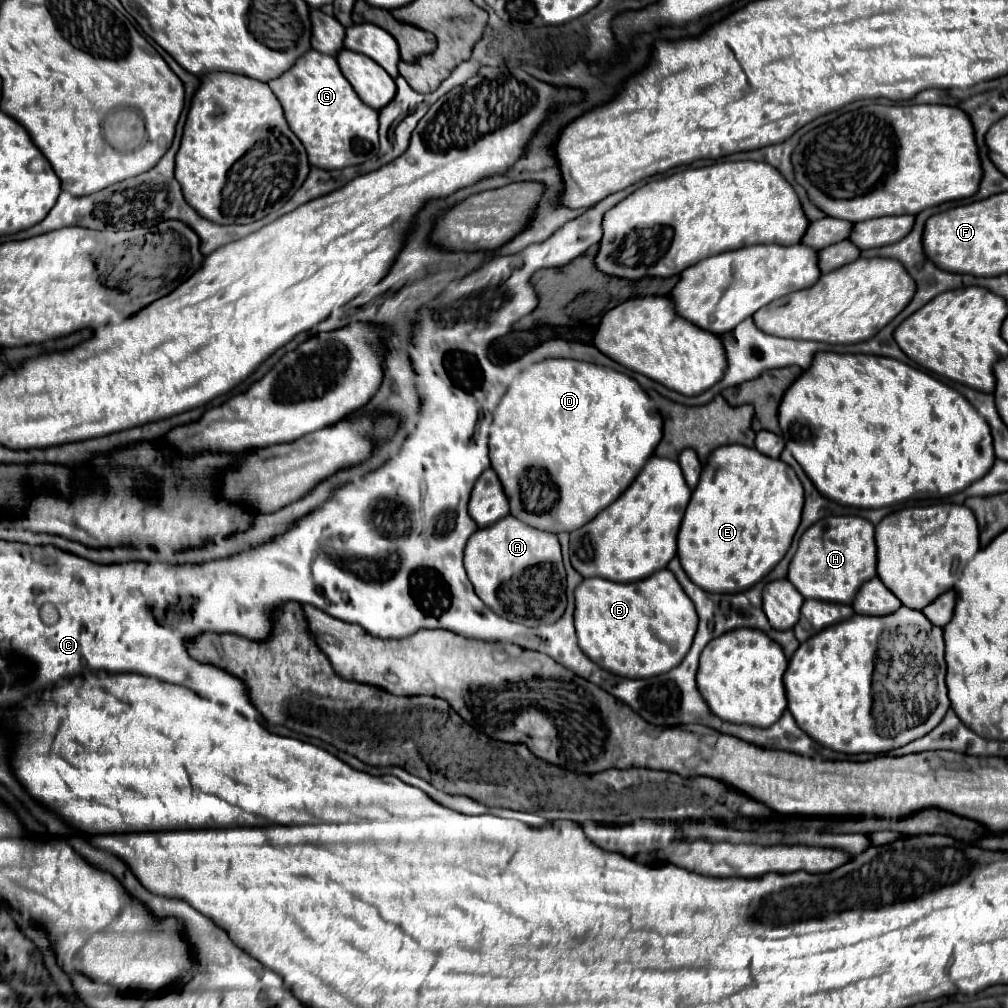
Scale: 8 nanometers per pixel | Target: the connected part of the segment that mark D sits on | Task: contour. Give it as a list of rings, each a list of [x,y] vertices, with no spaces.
[[[545,359],[527,367],[493,411],[489,459],[509,499],[511,515],[551,533],[575,531],[609,507],[635,479],[663,437],[663,419],[635,379],[609,367],[575,359]]]

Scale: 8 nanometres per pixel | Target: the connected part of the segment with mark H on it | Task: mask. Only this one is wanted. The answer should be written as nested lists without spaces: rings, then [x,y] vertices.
[[[829,515],[811,525],[799,539],[799,547],[789,565],[787,579],[805,599],[821,599],[849,605],[859,587],[877,575],[875,525],[863,517]]]

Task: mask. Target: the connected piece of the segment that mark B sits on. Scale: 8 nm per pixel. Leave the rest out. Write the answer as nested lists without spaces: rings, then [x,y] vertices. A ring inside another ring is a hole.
[[[661,569],[651,577],[635,583],[615,583],[601,577],[583,579],[575,589],[575,629],[581,651],[609,673],[619,677],[655,677],[677,667],[691,649],[697,631],[697,613],[691,599],[681,591],[675,575]]]

